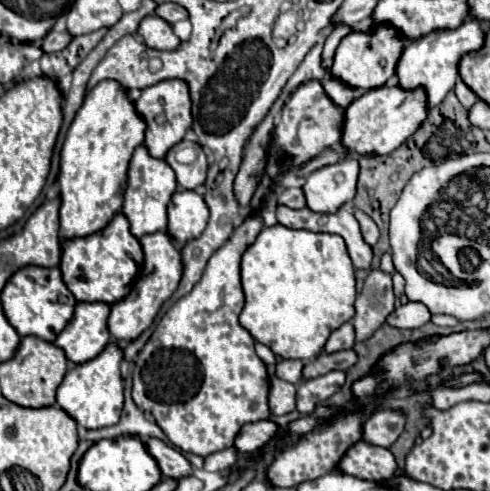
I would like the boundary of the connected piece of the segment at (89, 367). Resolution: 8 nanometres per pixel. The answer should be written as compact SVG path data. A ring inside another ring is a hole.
M116 340L108 342L106 348L92 360L84 364L76 364L72 370L66 372L62 384L58 386L56 402L84 428L104 428L112 426L120 420L120 410L124 404L122 394L122 376L120 376L120 362L124 352Z

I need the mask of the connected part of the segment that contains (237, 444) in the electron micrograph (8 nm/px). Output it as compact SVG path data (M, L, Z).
M260 420L254 424L244 424L242 430L238 432L236 440L234 440L234 448L238 452L238 456L246 456L256 452L258 448L262 448L268 440L272 440L272 436L278 432L278 426L270 420Z

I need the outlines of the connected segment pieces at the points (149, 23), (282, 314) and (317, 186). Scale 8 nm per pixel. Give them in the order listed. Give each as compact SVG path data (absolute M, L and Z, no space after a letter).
M156 14L146 16L138 26L138 36L142 36L144 44L158 50L174 50L180 44L180 38L174 36L170 24Z
M282 224L262 228L256 242L242 254L242 290L246 296L240 324L280 358L310 360L318 356L332 330L354 316L356 278L346 244L338 234L292 230Z
M348 156L332 166L324 166L306 176L302 192L306 196L306 206L312 212L328 214L336 212L342 204L354 198L358 178L358 160Z

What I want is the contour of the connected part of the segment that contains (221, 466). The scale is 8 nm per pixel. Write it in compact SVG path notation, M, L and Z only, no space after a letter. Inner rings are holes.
M224 448L222 452L214 452L214 454L204 458L204 470L222 472L222 470L230 468L236 460L238 460L238 456L236 456L234 448Z

